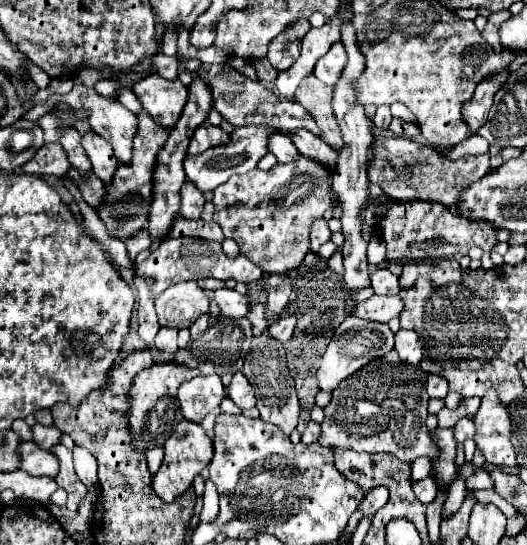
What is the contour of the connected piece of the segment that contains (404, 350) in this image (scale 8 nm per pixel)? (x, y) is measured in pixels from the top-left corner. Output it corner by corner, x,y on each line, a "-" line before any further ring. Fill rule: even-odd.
399,329
395,333
395,351
405,363
411,363
411,365
419,365
423,359
423,345
417,339
415,331

